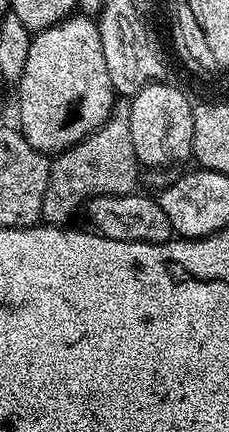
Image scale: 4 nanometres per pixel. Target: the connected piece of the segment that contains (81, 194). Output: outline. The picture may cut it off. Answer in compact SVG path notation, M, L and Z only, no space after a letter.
M119 101L111 108L111 115L93 133L68 151L58 152L51 159L51 172L45 189L42 222L47 225L67 225L75 210L97 195L130 195L140 182L141 164L133 153L133 137L129 134L130 102Z

